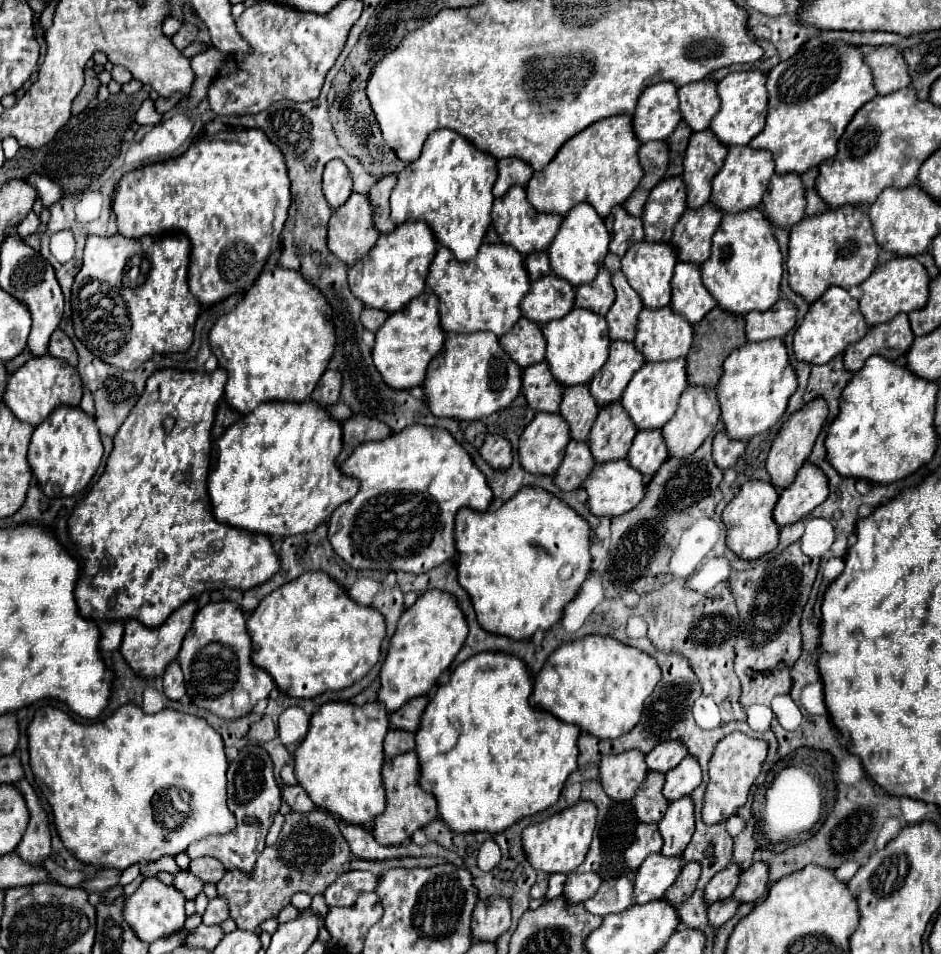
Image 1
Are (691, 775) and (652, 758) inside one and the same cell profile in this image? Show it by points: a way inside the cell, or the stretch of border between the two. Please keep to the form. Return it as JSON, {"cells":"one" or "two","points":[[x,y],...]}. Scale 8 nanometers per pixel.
{"cells":"two","points":[[665,774],[670,772],[671,769],[674,769],[683,760],[683,757],[686,757],[688,754]]}

